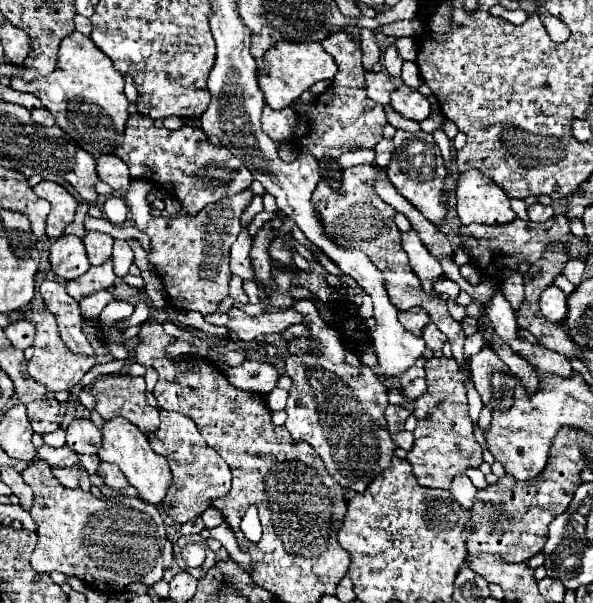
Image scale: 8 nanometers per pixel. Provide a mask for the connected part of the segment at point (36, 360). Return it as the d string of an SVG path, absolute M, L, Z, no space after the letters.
M27 306L25 308L25 318L31 320L37 328L37 334L35 334L35 342L33 342L33 348L35 348L35 354L33 358L29 360L29 374L41 382L43 386L47 386L49 390L57 392L57 390L71 390L75 384L79 384L79 380L87 374L89 368L93 368L95 364L101 364L101 362L109 362L113 360L113 356L107 352L105 348L105 342L99 338L97 334L97 324L93 322L85 322L85 334L89 336L91 344L93 344L93 350L95 350L95 358L83 358L83 356L77 356L73 354L69 348L65 345L61 336L59 336L59 330L57 330L57 324L55 324L55 318L53 314L49 314L47 308L37 308L37 306Z

